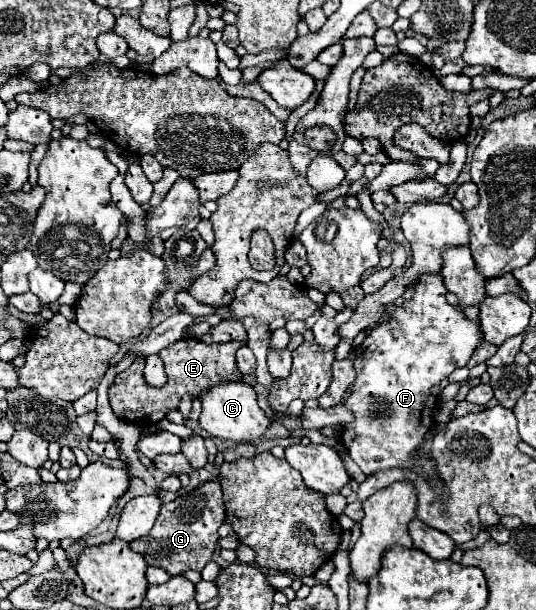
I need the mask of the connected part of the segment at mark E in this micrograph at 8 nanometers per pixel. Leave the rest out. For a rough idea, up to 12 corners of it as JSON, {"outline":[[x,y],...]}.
{"outline":[[180,339],[164,351],[168,381],[146,383],[138,357],[108,389],[114,415],[156,425],[184,393],[240,381],[238,341]]}

